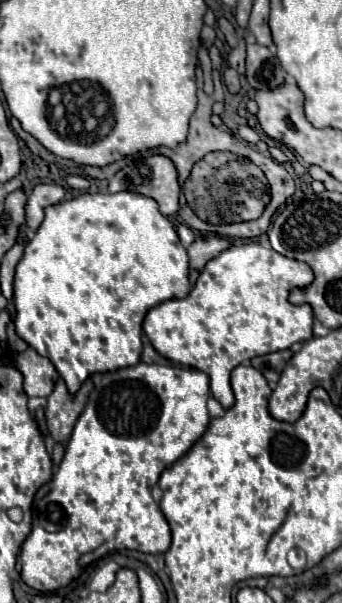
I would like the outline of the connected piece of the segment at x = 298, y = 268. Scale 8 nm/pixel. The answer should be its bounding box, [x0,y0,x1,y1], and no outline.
[143,243,313,409]

